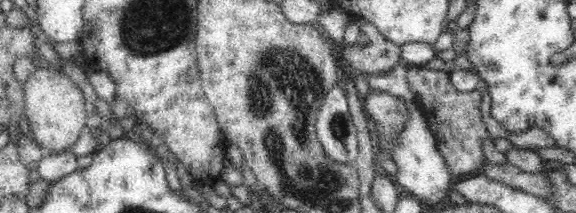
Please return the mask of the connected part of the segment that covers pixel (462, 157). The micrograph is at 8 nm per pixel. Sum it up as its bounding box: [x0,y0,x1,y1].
[405,65,513,181]

